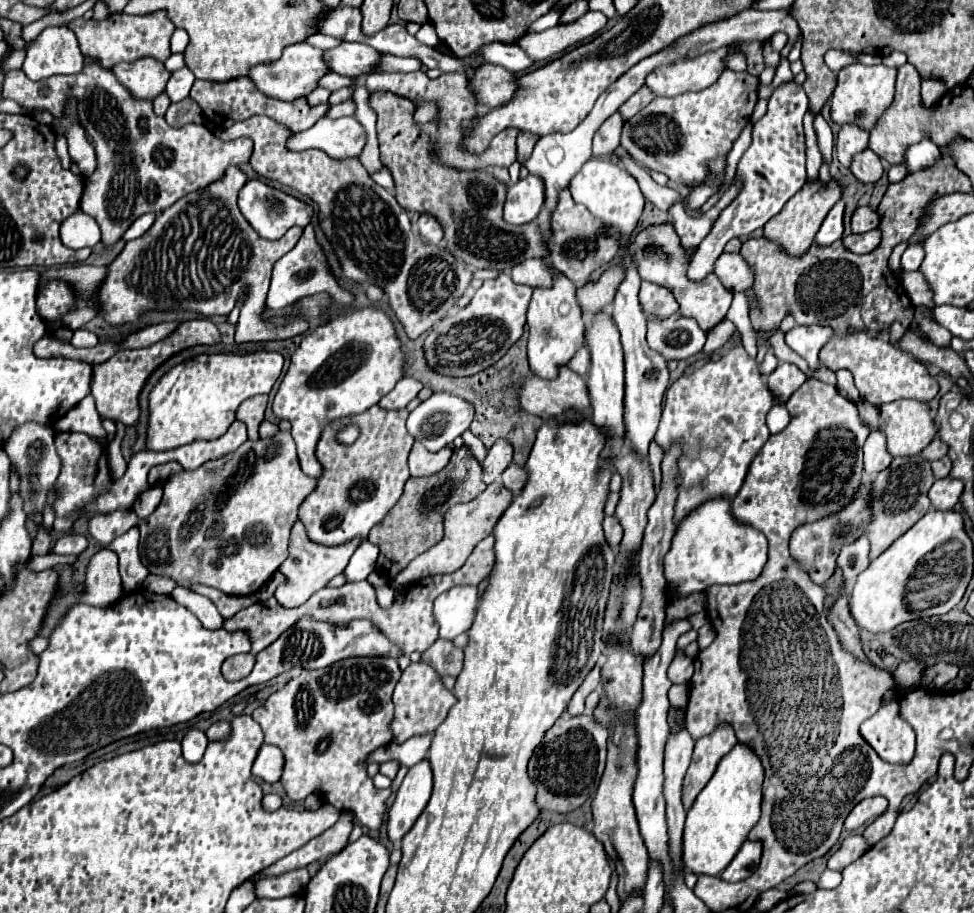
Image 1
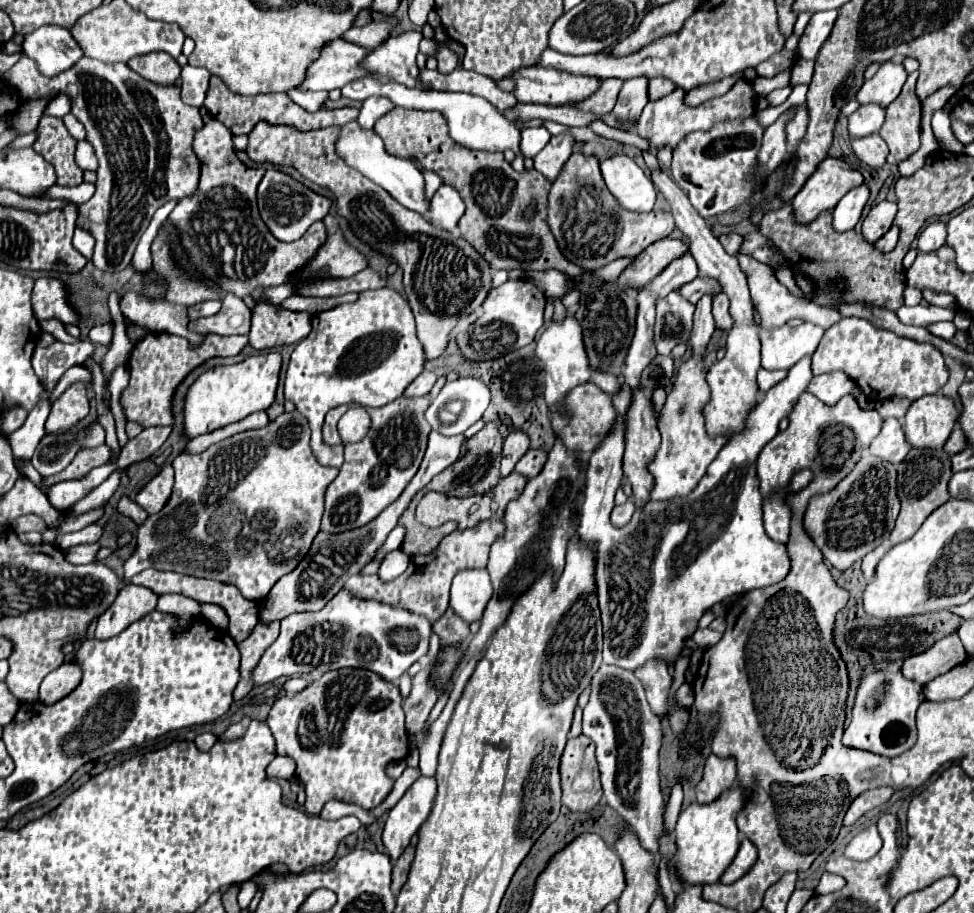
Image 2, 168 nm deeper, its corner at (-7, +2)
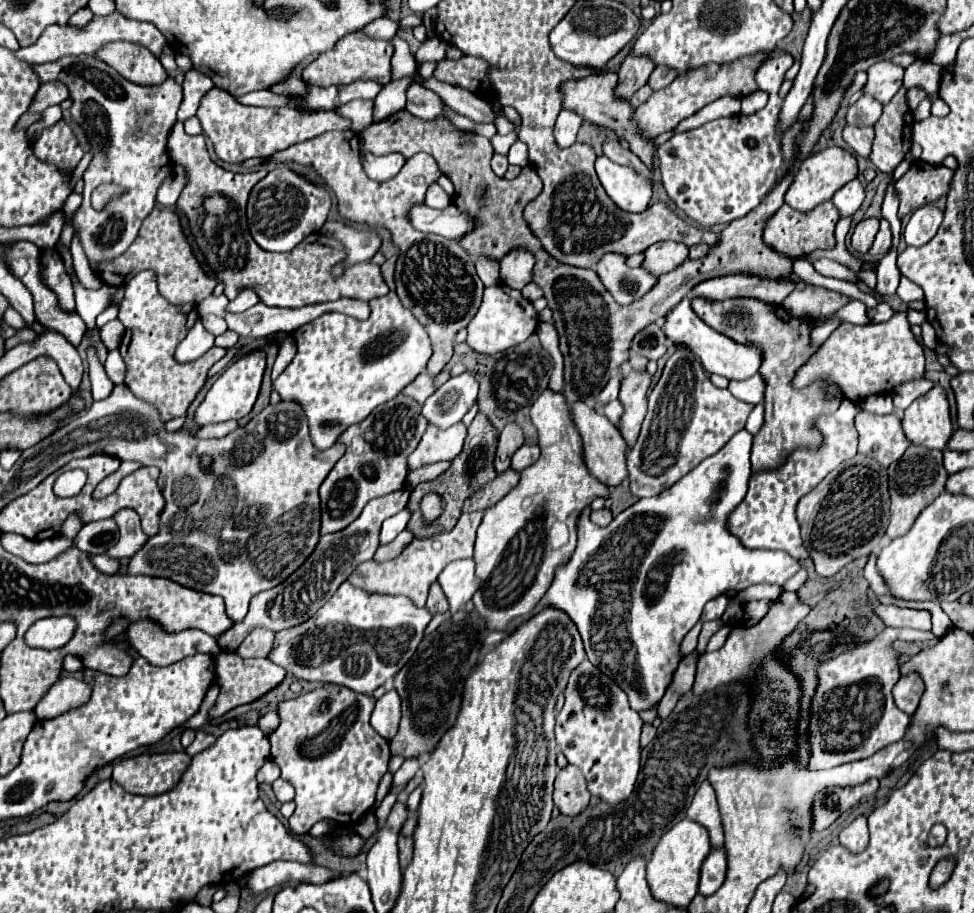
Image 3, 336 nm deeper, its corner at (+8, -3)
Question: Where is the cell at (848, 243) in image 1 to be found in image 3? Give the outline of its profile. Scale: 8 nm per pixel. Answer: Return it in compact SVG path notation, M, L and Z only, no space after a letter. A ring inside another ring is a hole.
M881 219L881 227L879 233L873 241L873 247L869 249L869 255L885 255L891 247L891 229L889 229L889 221Z

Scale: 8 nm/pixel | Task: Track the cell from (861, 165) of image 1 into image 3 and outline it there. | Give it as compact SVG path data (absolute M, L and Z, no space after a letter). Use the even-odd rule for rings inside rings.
M845 127L843 129L843 139L847 143L847 147L857 155L867 159L871 153L871 141L873 141L873 127L869 129L853 129L853 127Z

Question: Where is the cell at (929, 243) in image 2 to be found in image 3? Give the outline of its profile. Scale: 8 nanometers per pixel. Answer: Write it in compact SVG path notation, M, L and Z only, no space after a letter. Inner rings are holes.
M935 205L919 207L911 215L911 219L909 219L909 223L907 223L905 231L903 231L907 245L921 247L921 245L929 243L933 239L933 235L937 233L941 221L943 221L943 213Z

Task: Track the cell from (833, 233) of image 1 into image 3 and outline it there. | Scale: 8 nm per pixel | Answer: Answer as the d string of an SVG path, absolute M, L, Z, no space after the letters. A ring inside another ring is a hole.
M853 179L833 195L833 205L837 207L839 217L851 217L861 207L863 199L865 199L863 187L857 179Z

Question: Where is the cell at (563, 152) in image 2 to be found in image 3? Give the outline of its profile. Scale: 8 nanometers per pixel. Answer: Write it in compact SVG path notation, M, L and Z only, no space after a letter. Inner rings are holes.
M561 111L553 129L553 137L557 147L567 149L575 143L575 135L581 127L581 117L577 117L577 113L569 113L569 111Z

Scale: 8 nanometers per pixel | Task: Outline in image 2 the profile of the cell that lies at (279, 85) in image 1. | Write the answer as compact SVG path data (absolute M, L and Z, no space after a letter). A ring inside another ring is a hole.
M344 38L328 44L320 58L308 68L308 76L302 82L300 90L324 90L330 92L334 88L342 88L356 78L364 78L370 72L362 68L362 60L368 54L368 48L346 42Z

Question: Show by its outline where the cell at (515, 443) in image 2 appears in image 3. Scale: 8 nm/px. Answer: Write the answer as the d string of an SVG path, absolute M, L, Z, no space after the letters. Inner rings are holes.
M505 425L505 429L499 435L499 443L497 443L497 453L495 453L495 471L503 473L505 469L509 469L511 457L513 453L525 443L521 427L517 425Z

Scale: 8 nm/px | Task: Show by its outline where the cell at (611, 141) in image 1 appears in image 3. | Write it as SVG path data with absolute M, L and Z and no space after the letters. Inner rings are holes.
M625 57L621 69L619 69L619 81L615 87L615 95L621 97L621 101L629 101L635 91L639 91L655 65L651 61L645 61L645 57Z

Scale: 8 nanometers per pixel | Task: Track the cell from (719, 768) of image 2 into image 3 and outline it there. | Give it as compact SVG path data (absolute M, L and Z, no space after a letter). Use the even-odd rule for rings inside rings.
M703 781L699 785L699 789L687 809L687 817L709 829L713 847L723 845L723 825L721 825L721 817L719 817L719 809L717 809L715 791L709 781Z

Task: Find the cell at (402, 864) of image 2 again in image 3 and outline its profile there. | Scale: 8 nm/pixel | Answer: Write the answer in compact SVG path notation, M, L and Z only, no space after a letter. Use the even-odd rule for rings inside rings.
M399 837L399 865L401 865L401 869L405 869L405 865L409 865L411 855L413 855L413 839Z

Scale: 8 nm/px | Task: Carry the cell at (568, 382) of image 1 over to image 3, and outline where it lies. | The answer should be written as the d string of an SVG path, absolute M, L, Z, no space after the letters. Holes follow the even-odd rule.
M583 401L573 403L573 421L575 427L583 439L583 457L587 463L587 469L601 481L607 485L619 485L623 481L623 477L627 475L627 467L625 467L625 445L623 445L623 437L619 433L619 429L615 425L609 425L609 419L595 411L593 407L589 407Z

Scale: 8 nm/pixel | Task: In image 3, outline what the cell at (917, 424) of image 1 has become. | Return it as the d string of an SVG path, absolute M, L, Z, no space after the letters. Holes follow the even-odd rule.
M935 385L929 393L915 399L901 419L903 433L913 445L943 451L951 433L951 415L945 391Z

